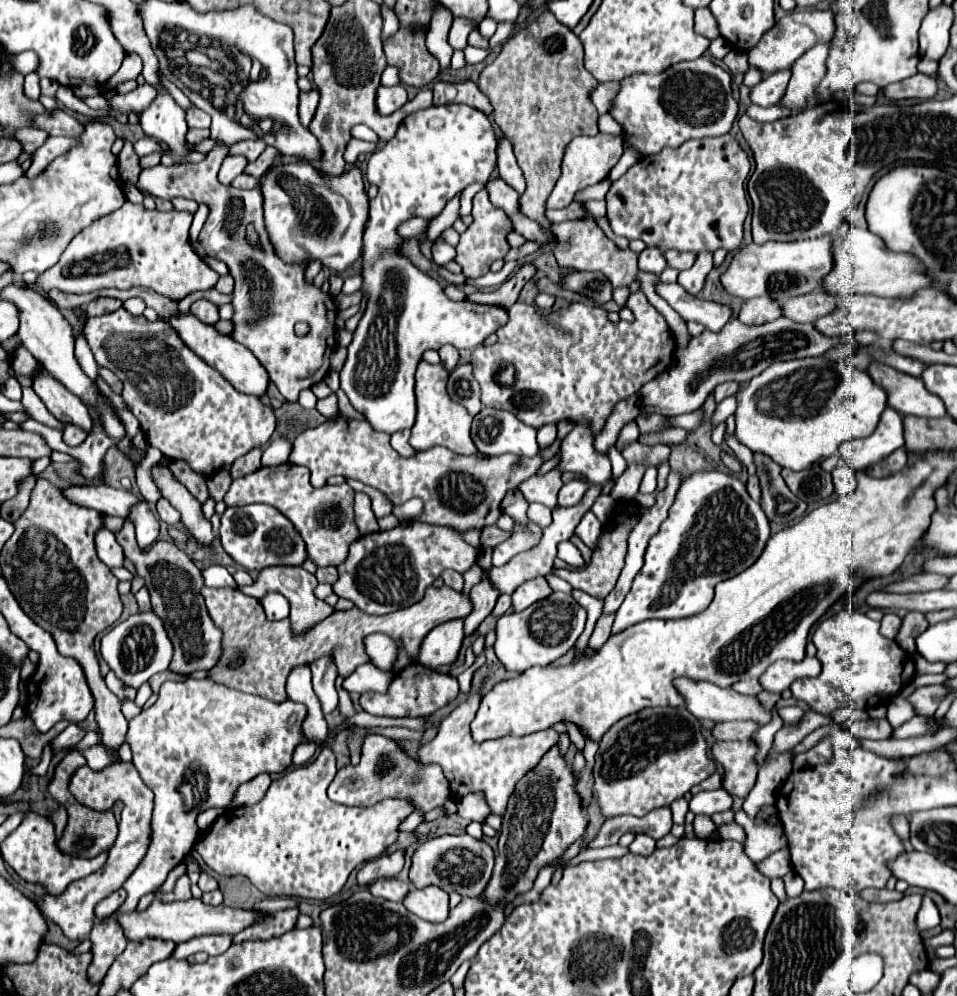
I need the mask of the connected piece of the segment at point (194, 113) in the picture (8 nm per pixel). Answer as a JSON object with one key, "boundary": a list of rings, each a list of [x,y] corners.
{"boundary":[[[192,106],[186,112],[186,122],[190,128],[210,128],[210,116],[202,110],[198,110],[196,106]]]}

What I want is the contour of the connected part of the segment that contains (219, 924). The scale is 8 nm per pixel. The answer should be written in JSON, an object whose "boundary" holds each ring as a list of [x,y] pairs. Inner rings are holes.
{"boundary":[[[154,900],[148,910],[144,912],[132,912],[124,914],[118,918],[118,922],[124,928],[126,938],[130,940],[144,940],[144,938],[162,938],[162,940],[172,940],[176,944],[186,942],[196,936],[204,934],[220,934],[220,936],[234,936],[242,928],[248,928],[258,920],[258,916],[266,916],[266,912],[260,910],[246,910],[246,908],[230,908],[230,906],[208,906],[202,900],[186,900],[186,902],[162,902]]]}

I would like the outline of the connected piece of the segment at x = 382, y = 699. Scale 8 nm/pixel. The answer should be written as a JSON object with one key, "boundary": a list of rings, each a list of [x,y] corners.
{"boundary":[[[412,664],[404,668],[400,674],[394,676],[386,694],[380,692],[364,692],[360,696],[360,706],[374,716],[390,716],[390,718],[404,718],[404,716],[426,716],[458,696],[458,680],[450,674],[440,674],[436,670],[424,668],[422,664]]]}

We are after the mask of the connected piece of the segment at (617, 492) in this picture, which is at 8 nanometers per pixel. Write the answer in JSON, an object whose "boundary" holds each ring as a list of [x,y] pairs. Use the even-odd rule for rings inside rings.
{"boundary":[[[628,466],[626,472],[616,480],[616,486],[612,490],[612,498],[616,502],[624,502],[624,500],[630,500],[634,498],[634,494],[638,492],[638,486],[640,486],[640,480],[642,480],[642,474],[644,474],[644,466]]]}

